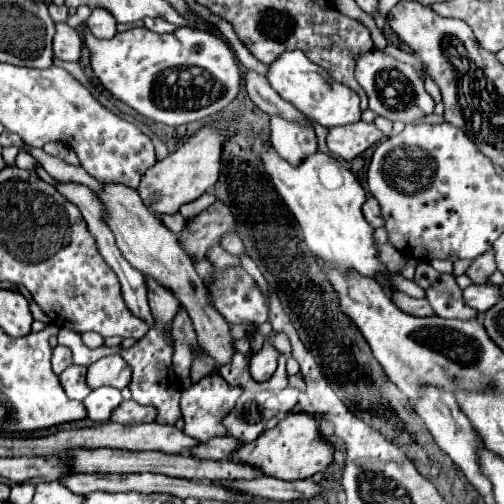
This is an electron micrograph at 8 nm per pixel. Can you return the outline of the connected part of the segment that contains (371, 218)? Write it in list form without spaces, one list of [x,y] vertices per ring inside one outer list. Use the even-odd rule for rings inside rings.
[[[372,196],[366,198],[366,202],[364,202],[364,206],[362,206],[362,214],[364,214],[364,218],[366,218],[366,222],[368,222],[370,226],[374,226],[374,228],[380,228],[380,226],[382,226],[380,206],[378,206],[378,200],[376,200],[376,198],[372,198]]]

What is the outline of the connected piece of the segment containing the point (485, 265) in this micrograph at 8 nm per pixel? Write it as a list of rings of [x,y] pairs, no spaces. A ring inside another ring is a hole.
[[[488,250],[482,256],[478,256],[476,260],[472,260],[470,268],[466,270],[466,276],[474,284],[488,284],[488,278],[494,274],[494,270],[496,270],[496,262],[492,256],[492,250]]]

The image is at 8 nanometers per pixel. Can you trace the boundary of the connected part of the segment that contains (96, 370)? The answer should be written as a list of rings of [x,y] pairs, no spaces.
[[[118,354],[100,358],[92,366],[88,366],[88,374],[86,374],[86,384],[90,388],[100,388],[100,386],[126,388],[130,380],[132,380],[132,370]]]

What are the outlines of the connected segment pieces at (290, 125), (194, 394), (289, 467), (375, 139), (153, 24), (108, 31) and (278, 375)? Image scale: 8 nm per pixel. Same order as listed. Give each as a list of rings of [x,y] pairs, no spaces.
[[[272,114],[270,142],[284,160],[298,164],[298,160],[304,160],[306,154],[316,150],[316,134],[314,134],[312,120],[304,116],[300,122],[296,122],[280,114]]]
[[[210,374],[204,376],[202,380],[194,382],[192,386],[182,390],[182,400],[180,400],[180,408],[182,408],[182,418],[184,418],[184,432],[192,438],[198,440],[210,440],[210,438],[218,438],[218,436],[226,436],[226,428],[222,426],[222,420],[228,416],[228,412],[234,408],[236,400],[240,398],[240,394],[244,392],[244,388],[240,384],[230,384],[226,382],[220,374]]]
[[[298,412],[288,414],[284,420],[278,422],[276,428],[262,432],[258,440],[250,444],[242,444],[230,458],[234,460],[250,460],[250,464],[256,464],[256,468],[264,468],[274,478],[282,480],[296,480],[296,478],[310,478],[316,472],[324,472],[332,460],[334,460],[334,444],[330,438],[326,438],[320,430],[320,416]]]
[[[354,122],[336,126],[328,134],[328,148],[334,156],[350,162],[358,154],[362,154],[366,148],[378,144],[384,138],[384,134],[376,128],[374,122]]]
[[[144,18],[144,26],[152,32],[158,32],[158,34],[164,34],[164,32],[174,32],[176,26],[170,24],[168,20],[164,18]]]
[[[100,8],[90,14],[88,26],[96,38],[114,38],[116,34],[116,20],[112,20],[112,16]]]
[[[280,354],[276,371],[271,376],[270,380],[264,384],[271,384],[271,386],[276,387],[274,389],[280,390],[286,387],[288,380],[286,380],[286,357],[284,354]]]

